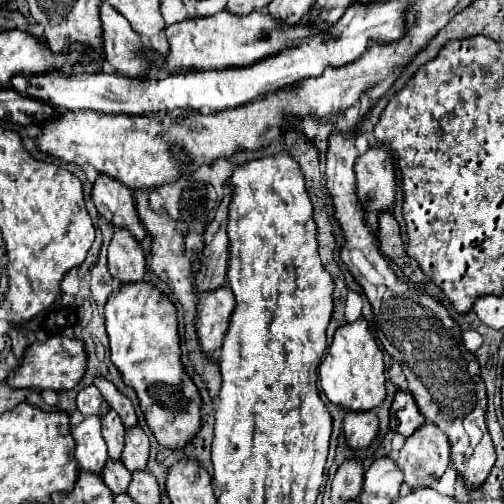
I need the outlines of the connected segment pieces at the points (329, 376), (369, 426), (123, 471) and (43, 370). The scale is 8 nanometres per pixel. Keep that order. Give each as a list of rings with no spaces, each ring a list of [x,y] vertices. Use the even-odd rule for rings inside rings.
[[[359,317],[353,323],[345,323],[335,331],[327,357],[319,367],[319,381],[331,403],[351,411],[375,409],[385,399],[383,353],[369,331],[365,317]]]
[[[375,411],[371,413],[349,413],[343,419],[343,433],[347,437],[347,443],[353,449],[363,449],[367,447],[379,429],[379,421]]]
[[[107,459],[107,465],[103,467],[103,481],[105,485],[117,495],[117,493],[125,493],[127,485],[131,481],[131,473],[127,471],[127,467],[121,461],[115,459]]]
[[[62,334],[51,335],[45,343],[33,343],[25,349],[21,365],[9,373],[7,385],[11,385],[13,389],[35,389],[35,391],[73,389],[79,383],[79,379],[83,377],[85,363],[87,363],[87,359],[85,359],[81,341]]]

